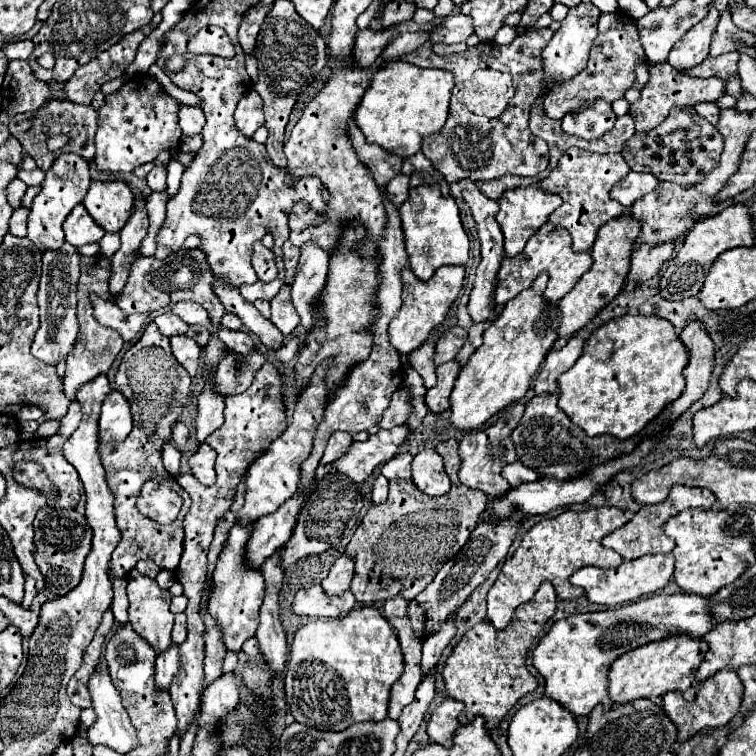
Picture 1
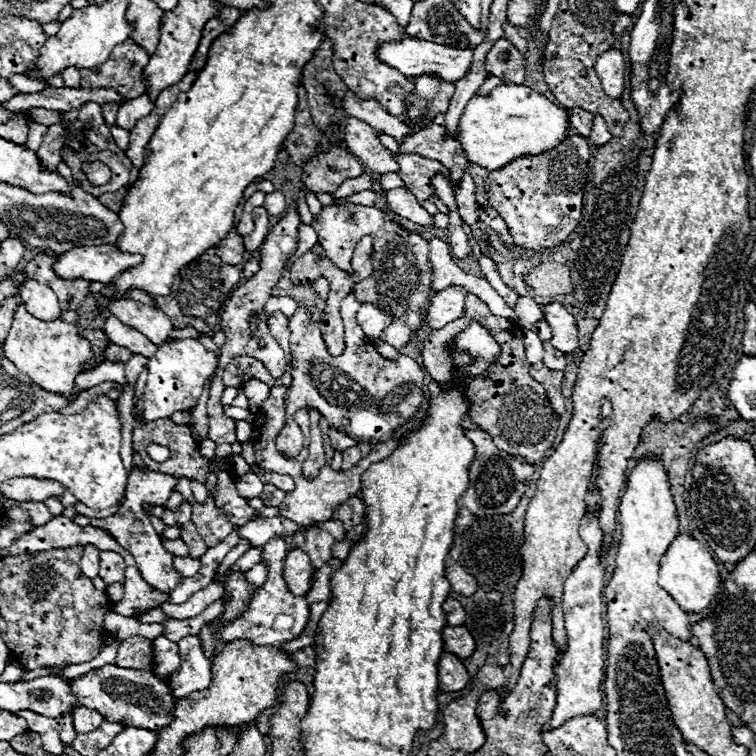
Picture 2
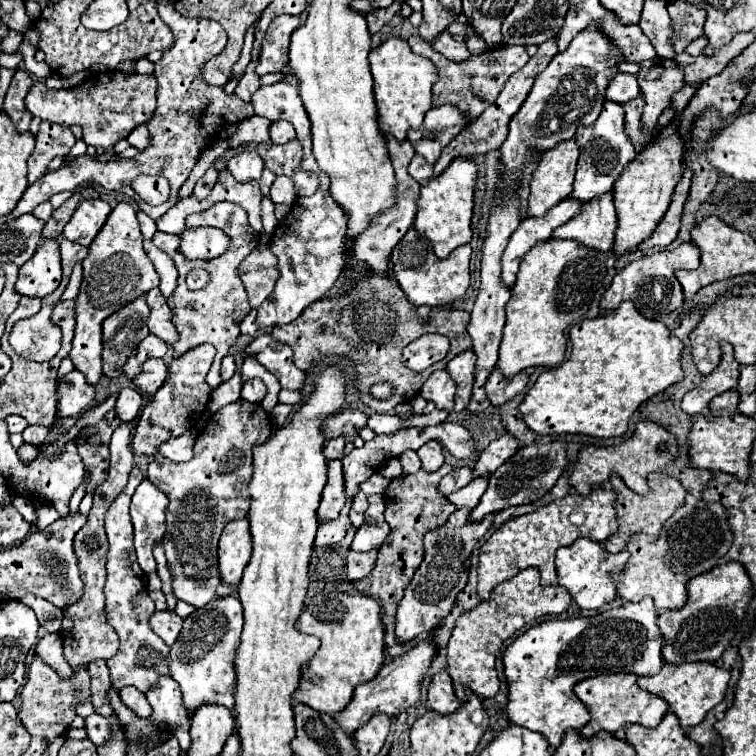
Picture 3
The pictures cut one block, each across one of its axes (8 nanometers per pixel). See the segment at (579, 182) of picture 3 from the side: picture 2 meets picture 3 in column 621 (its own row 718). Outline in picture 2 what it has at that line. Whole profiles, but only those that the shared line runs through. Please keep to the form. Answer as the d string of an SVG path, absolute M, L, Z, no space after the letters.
M106 664L98 670L92 670L72 682L72 690L78 696L78 702L86 708L96 708L104 718L158 732L160 728L172 722L172 712L176 698L172 696L168 684L156 678L152 672L140 672L130 668L120 668L116 664Z

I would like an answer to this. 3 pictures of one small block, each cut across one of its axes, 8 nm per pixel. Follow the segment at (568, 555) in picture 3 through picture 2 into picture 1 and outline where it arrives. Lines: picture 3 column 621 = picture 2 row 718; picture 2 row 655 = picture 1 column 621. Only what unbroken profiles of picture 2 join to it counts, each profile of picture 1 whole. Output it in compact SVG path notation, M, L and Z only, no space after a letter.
M652 554L652 556L642 556L636 560L622 562L614 570L584 566L570 576L570 582L574 586L584 588L590 602L614 608L614 606L622 606L628 602L636 602L638 598L642 598L646 594L662 590L672 580L672 574L674 574L674 556L672 554L668 554L668 556L666 554Z

